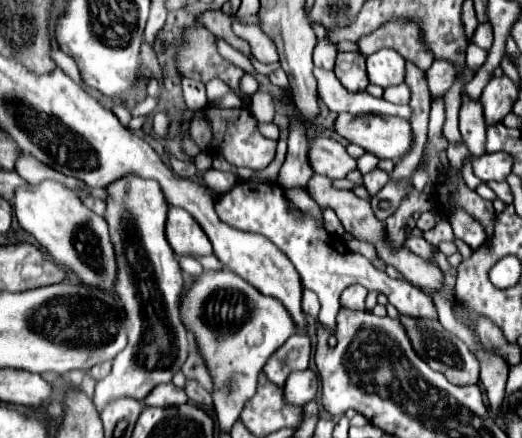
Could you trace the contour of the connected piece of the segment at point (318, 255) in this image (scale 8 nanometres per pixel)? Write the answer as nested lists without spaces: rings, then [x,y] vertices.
[[[238,181],[228,192],[220,195],[215,200],[215,210],[222,221],[227,221],[231,227],[251,233],[261,233],[269,241],[273,241],[295,265],[303,287],[317,293],[321,301],[321,313],[319,321],[327,327],[335,327],[335,315],[341,307],[339,295],[349,285],[363,285],[365,289],[381,291],[387,295],[389,303],[401,313],[415,319],[439,319],[437,309],[433,305],[433,299],[425,295],[421,289],[413,287],[405,279],[391,279],[385,271],[377,271],[369,259],[365,259],[359,253],[349,253],[349,249],[339,241],[331,239],[331,235],[315,223],[309,215],[305,215],[303,221],[297,221],[287,211],[287,199],[283,189],[277,183],[256,183],[253,181]]]

